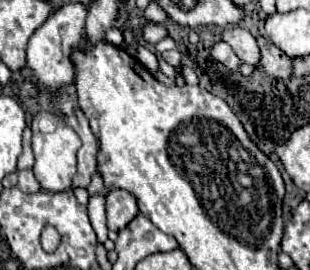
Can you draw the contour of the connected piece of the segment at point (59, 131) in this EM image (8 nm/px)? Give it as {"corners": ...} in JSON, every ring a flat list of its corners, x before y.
{"corners":[[39,111,31,121,31,129,33,129,33,155,35,155,33,173,41,189,43,191,67,191,77,171,75,165,77,165,77,151,81,147,81,139,65,123,61,115,49,113,49,111]]}

